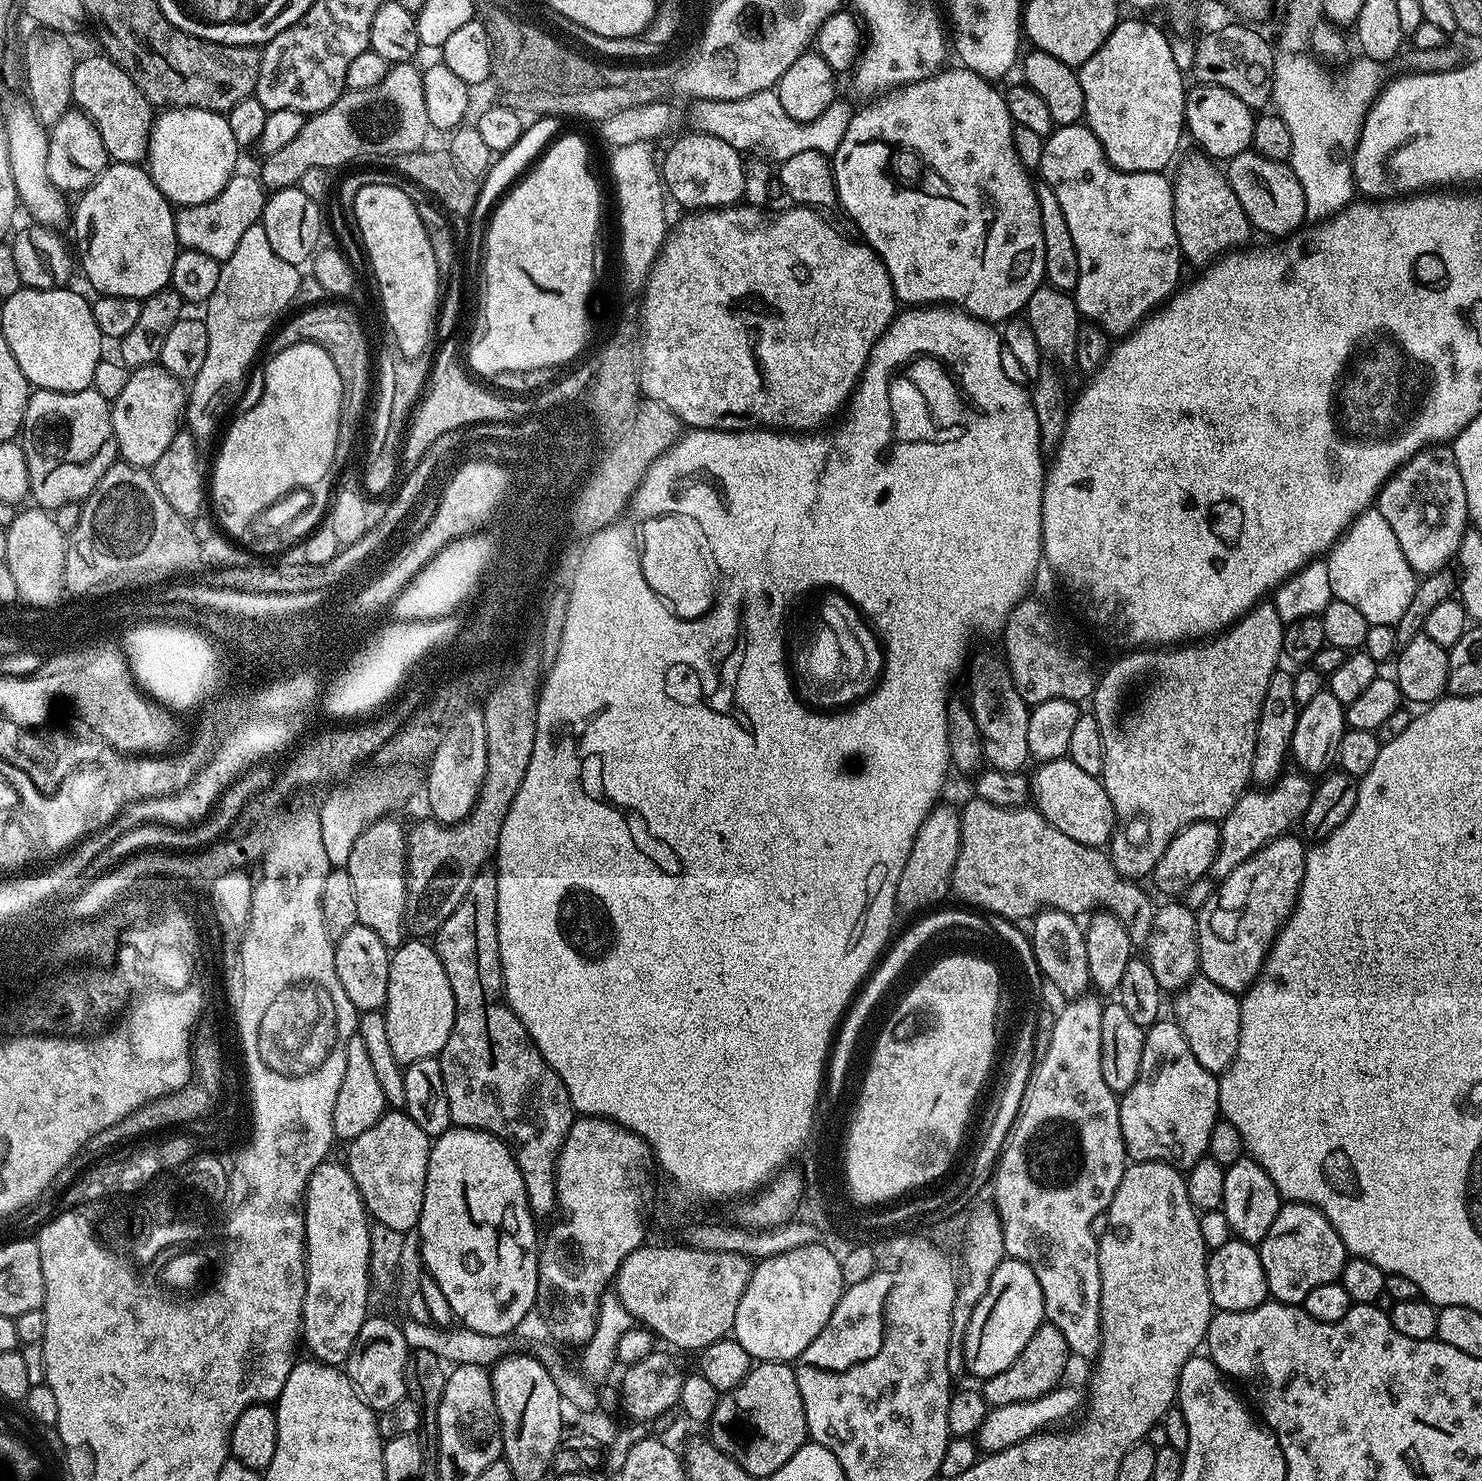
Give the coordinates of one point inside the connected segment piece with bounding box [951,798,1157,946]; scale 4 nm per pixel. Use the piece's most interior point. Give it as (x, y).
(1013, 862)

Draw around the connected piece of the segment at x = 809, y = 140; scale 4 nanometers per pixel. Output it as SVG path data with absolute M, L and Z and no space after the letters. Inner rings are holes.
M775 90L750 94L750 98L738 98L737 100L692 100L689 105L689 125L687 127L691 131L705 132L714 138L722 138L722 142L730 142L730 146L734 146L741 154L751 153L748 152L751 148L762 148L769 152L766 154L776 162L794 158L794 154L802 154L805 150L814 150L825 154L836 152L842 142L842 134L846 134L846 126L850 126L854 111L853 105L848 105L843 98L837 98L830 106L826 106L826 110L822 110L822 114L818 114L818 118L814 118L810 122L798 122L794 118L790 118L790 114L786 114L786 110L782 110L782 102Z

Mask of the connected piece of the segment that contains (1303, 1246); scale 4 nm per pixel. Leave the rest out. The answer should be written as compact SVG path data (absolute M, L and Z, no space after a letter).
M1281 1203L1274 1226L1259 1245L1262 1270L1266 1270L1268 1294L1282 1304L1303 1305L1306 1294L1317 1286L1335 1284L1340 1279L1348 1252L1328 1219L1309 1204Z

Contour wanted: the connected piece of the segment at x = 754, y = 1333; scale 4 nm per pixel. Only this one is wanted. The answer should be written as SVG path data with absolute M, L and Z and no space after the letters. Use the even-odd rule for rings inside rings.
M820 1244L798 1246L798 1250L786 1250L786 1254L759 1261L753 1267L752 1277L742 1294L742 1302L738 1302L738 1314L734 1314L734 1339L742 1346L742 1350L751 1354L753 1361L795 1361L806 1350L806 1346L810 1346L810 1342L818 1338L826 1322L830 1322L830 1314L834 1314L846 1287L842 1269L844 1268L834 1252Z

